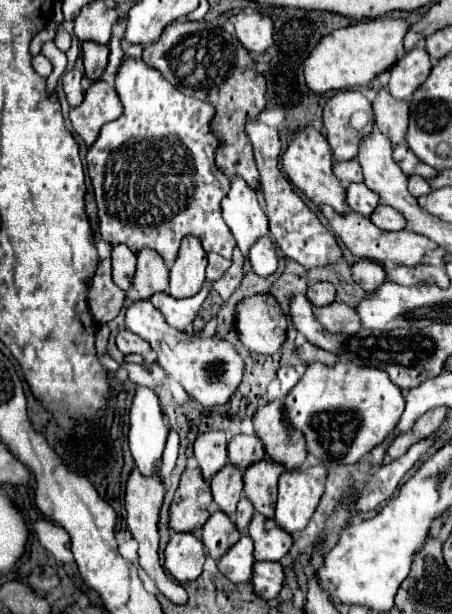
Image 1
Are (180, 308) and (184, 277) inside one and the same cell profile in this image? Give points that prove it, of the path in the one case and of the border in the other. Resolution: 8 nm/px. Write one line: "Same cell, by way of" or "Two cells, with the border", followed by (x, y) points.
Two cells, with the border (168, 292), (175, 299), (194, 297), (201, 290), (204, 282), (206, 282)

